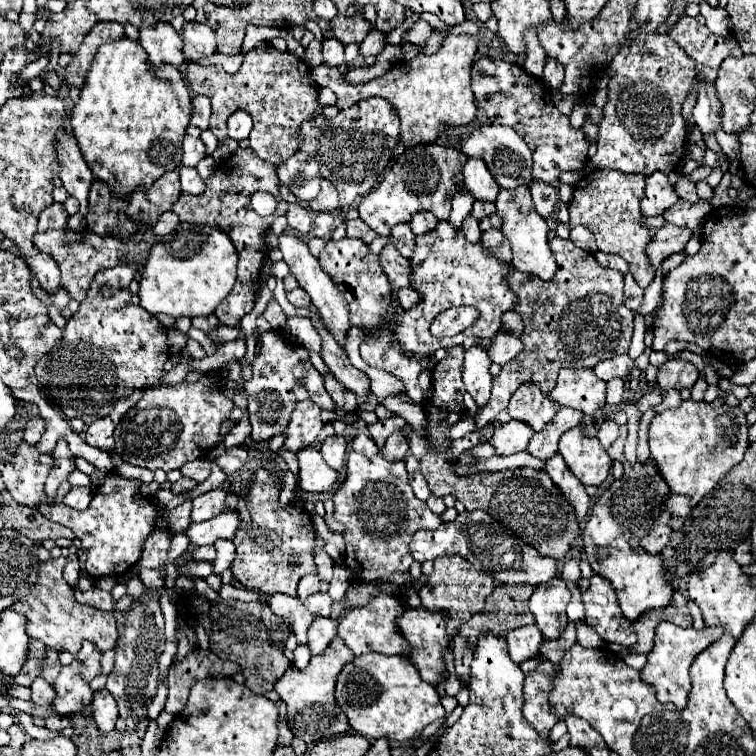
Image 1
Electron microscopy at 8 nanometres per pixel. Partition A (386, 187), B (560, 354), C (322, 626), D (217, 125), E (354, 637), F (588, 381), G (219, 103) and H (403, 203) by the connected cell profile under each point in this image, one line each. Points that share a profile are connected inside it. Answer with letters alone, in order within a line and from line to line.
A H
B
C
D G
E
F

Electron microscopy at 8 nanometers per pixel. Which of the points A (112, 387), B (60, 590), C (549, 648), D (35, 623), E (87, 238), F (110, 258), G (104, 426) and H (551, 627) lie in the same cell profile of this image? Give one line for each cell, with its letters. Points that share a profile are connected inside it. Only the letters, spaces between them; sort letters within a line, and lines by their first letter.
A
B D
C
E F
G
H

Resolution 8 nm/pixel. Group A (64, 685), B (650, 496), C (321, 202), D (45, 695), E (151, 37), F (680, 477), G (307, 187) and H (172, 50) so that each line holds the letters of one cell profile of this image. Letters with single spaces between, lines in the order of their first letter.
A
B
C
D
E H
F
G

